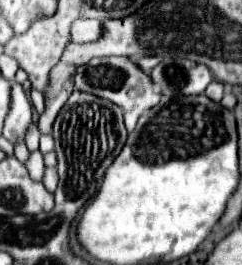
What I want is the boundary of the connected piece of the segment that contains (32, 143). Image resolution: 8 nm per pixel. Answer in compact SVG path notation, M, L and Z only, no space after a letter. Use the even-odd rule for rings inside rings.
M31 123L31 127L27 129L27 135L25 135L25 145L27 145L27 149L29 149L29 151L37 149L37 147L39 147L39 139L39 129L37 129L37 125L35 125L35 123Z

